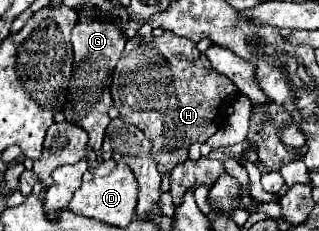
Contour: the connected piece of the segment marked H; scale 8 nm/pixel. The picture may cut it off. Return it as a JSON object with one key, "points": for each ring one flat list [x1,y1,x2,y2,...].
{"points":[[163,33,161,37,149,37,147,41,143,37,127,39,125,51,113,71,111,97,113,97,113,107,119,111,119,119,129,125,135,125,151,141,151,155,157,163,157,171,163,177,177,163,183,163,187,159,189,147,193,143,205,143,211,135,215,135,219,127,223,127,227,119,227,109,239,97,239,89,233,81,229,81,225,75,217,73,211,67,209,59,205,57,205,53,197,49,195,41]]}

